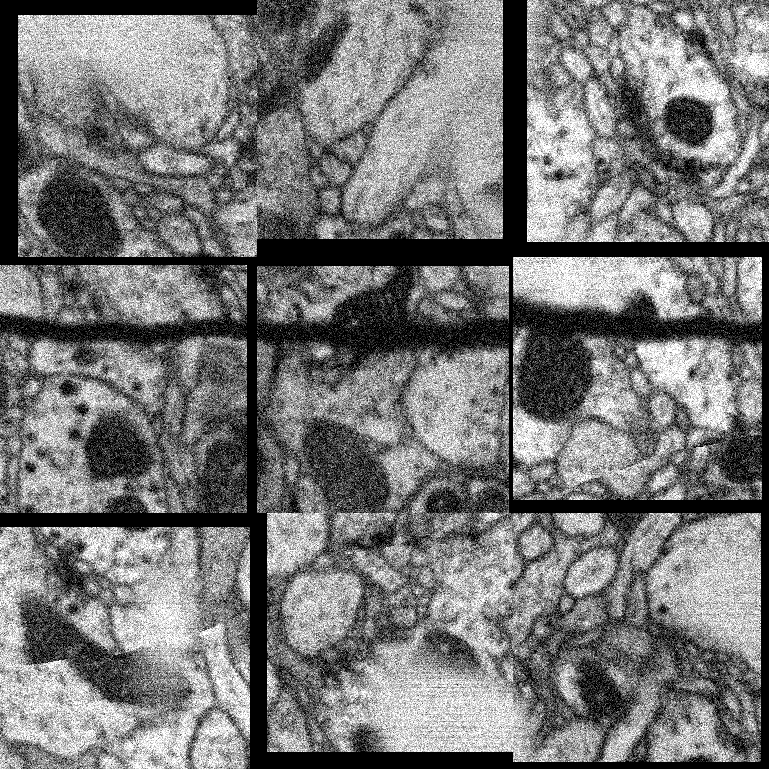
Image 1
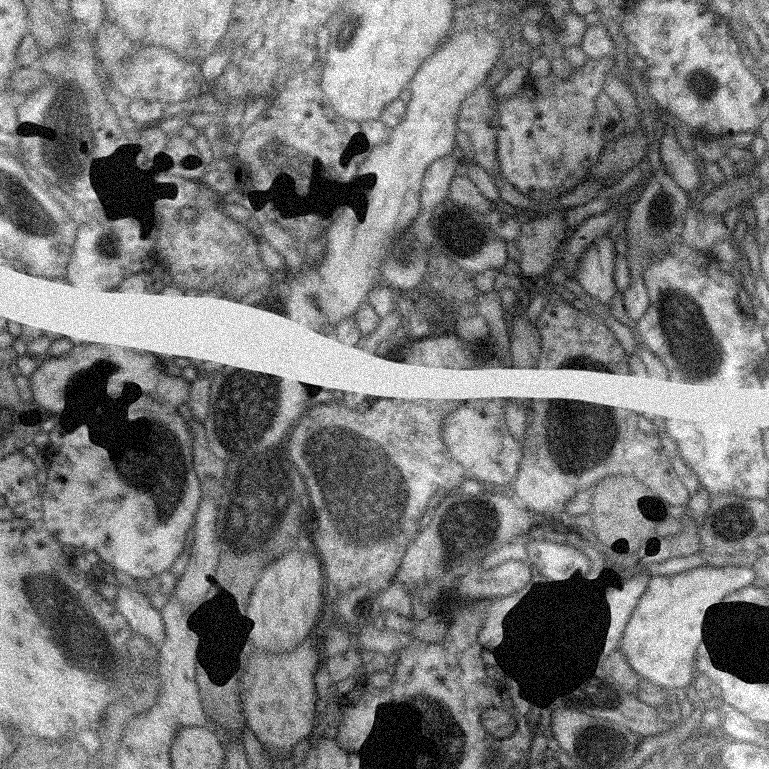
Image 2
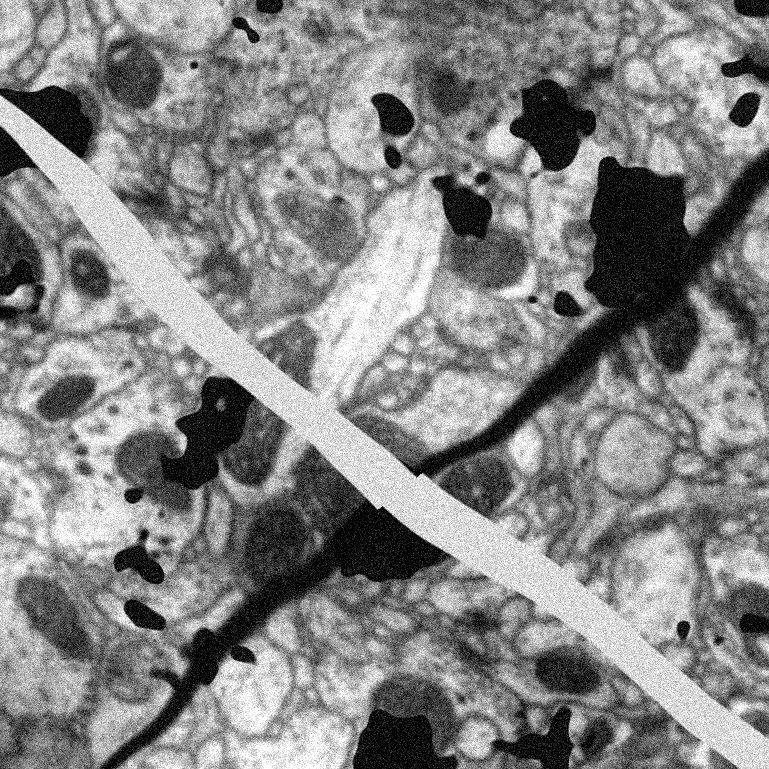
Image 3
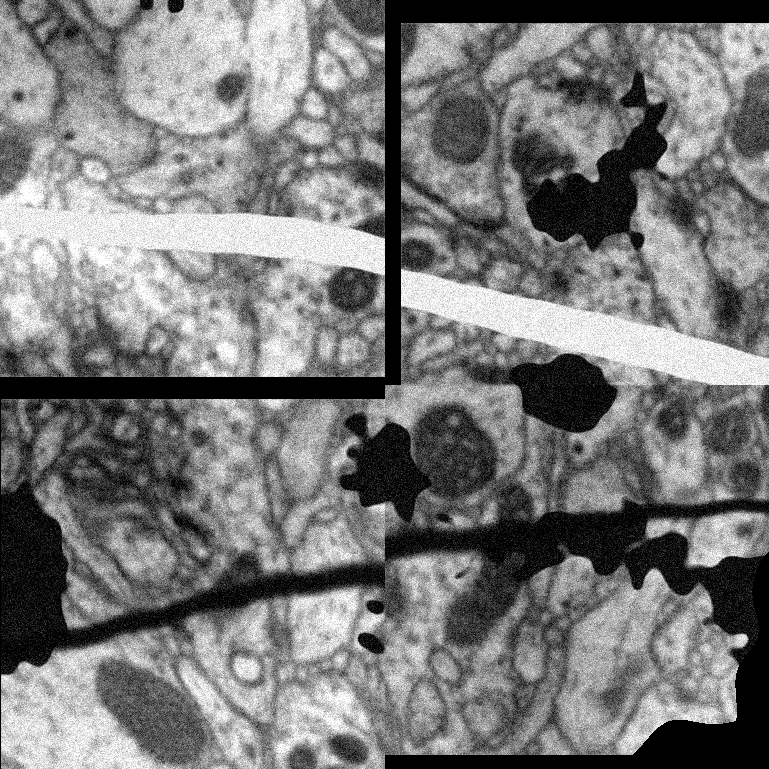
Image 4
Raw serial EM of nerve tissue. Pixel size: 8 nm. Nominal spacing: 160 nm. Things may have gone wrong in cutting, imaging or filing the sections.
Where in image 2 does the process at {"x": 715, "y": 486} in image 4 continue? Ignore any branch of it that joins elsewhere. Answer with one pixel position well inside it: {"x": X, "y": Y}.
{"x": 660, "y": 644}

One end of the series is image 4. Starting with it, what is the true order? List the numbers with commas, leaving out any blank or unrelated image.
4, 1, 2, 3

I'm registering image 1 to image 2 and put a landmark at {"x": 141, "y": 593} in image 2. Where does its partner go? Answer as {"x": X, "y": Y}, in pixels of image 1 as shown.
{"x": 117, "y": 593}

